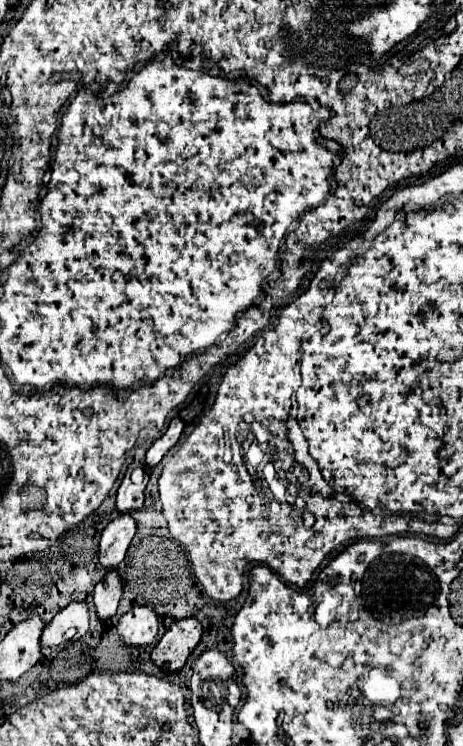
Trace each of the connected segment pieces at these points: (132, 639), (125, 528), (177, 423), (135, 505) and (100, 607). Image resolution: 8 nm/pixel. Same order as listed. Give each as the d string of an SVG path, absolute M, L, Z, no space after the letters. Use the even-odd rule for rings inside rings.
M133 606L125 616L121 616L117 630L125 644L143 646L155 640L157 630L159 630L159 620L153 608Z
M121 514L107 524L101 534L99 560L105 568L115 568L127 554L127 548L135 536L135 520L129 514Z
M175 416L173 420L171 420L171 424L169 424L169 428L167 428L167 432L159 438L159 440L155 440L153 442L153 446L147 450L147 456L145 456L145 464L149 466L149 468L153 468L153 466L157 466L159 462L161 462L161 458L179 442L179 438L181 438L181 432L183 432L183 428L185 428L185 422L179 418L179 416Z
M132 463L128 466L125 473L125 478L117 490L117 510L119 512L129 512L129 510L139 510L143 506L143 490L147 486L147 478L141 482L141 484L133 484L129 474L135 469L135 467L143 467L141 463Z
M117 570L107 572L105 578L95 586L95 594L93 594L97 616L101 620L107 620L109 616L113 616L117 612L121 594L123 594L123 580L121 580L119 572Z

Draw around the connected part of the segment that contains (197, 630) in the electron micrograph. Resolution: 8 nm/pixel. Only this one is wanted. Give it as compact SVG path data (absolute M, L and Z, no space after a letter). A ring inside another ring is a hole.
M195 618L175 622L151 652L151 660L169 672L177 672L201 642L203 626Z

